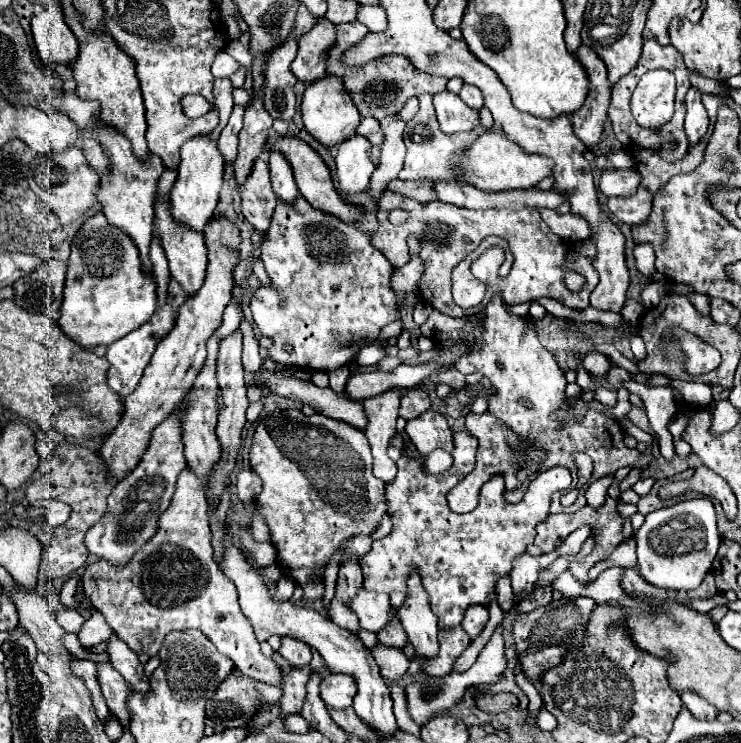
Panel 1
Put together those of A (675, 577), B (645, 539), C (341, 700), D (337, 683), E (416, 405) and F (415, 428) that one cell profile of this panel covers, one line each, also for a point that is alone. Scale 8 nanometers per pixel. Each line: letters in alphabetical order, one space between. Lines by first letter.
A B
C D
E
F

